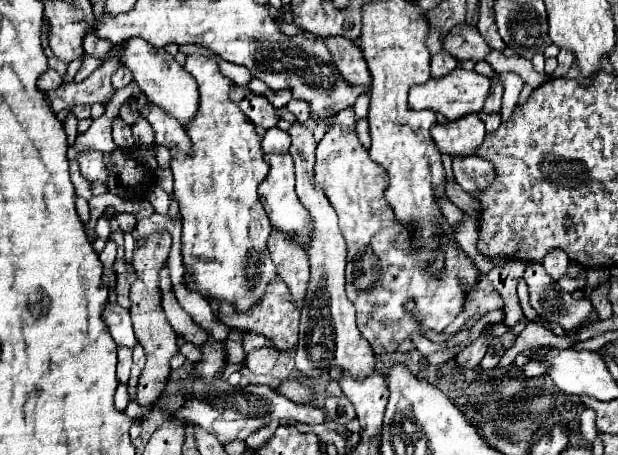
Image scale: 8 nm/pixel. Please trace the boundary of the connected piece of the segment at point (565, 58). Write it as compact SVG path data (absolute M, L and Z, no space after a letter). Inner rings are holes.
M560 49L560 53L558 53L558 67L556 67L556 71L554 71L552 77L554 79L564 77L570 67L572 67L572 55L570 53L564 53L564 49Z

